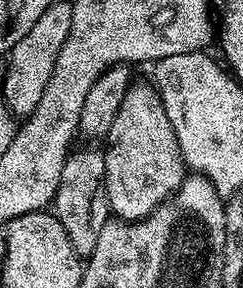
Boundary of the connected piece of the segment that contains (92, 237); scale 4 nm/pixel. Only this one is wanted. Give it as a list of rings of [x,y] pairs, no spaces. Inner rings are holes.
[[[97,151],[84,152],[80,156],[71,154],[64,162],[64,174],[60,174],[60,186],[54,195],[52,215],[64,226],[68,242],[72,242],[74,253],[79,258],[89,258],[96,250],[100,230],[104,230],[107,220],[111,219],[110,199],[106,197],[106,171],[104,158]]]

